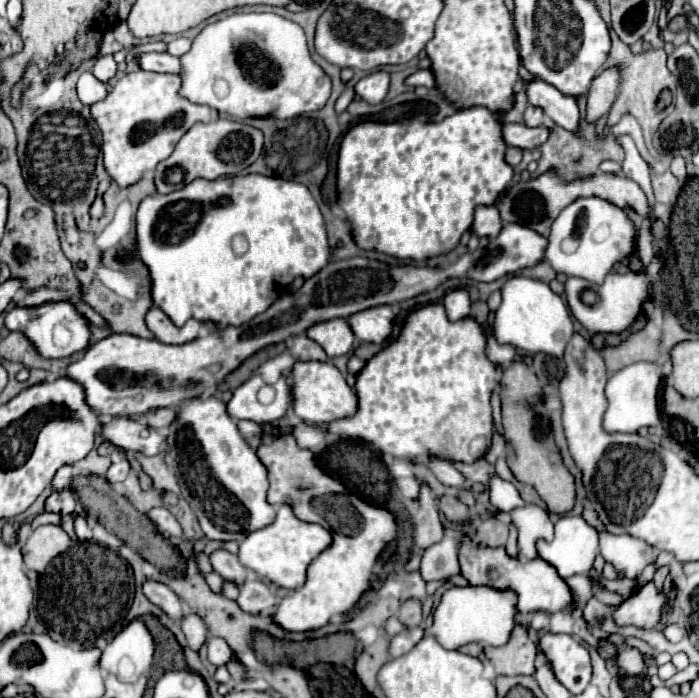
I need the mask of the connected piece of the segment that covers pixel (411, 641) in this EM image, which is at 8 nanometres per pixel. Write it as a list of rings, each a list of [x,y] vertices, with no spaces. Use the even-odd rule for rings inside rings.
[[[405,628],[403,632],[395,634],[391,638],[391,644],[389,644],[389,656],[391,658],[399,658],[403,654],[407,654],[419,640],[423,638],[423,628]]]

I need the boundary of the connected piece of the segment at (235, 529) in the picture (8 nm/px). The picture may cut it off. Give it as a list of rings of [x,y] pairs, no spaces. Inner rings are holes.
[[[217,396],[191,398],[181,406],[177,418],[167,430],[167,464],[173,466],[181,494],[197,516],[207,540],[243,540],[255,528],[263,528],[275,520],[275,508],[267,502],[267,468],[259,460],[257,452],[243,440],[235,420],[227,414],[225,402]]]

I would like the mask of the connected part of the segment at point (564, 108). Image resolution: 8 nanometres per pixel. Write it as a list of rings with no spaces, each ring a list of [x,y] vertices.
[[[537,80],[527,84],[527,98],[529,104],[539,106],[555,124],[575,130],[579,122],[579,108],[571,96],[563,96],[555,86]]]

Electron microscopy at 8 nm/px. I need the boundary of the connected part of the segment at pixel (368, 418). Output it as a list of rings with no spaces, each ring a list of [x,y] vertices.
[[[429,304],[411,312],[405,320],[401,336],[395,342],[389,342],[359,372],[355,384],[359,396],[357,414],[347,420],[331,422],[331,432],[343,438],[361,438],[385,454],[407,460],[427,454],[461,462],[473,462],[481,458],[491,444],[493,416],[489,400],[497,386],[495,366],[485,356],[485,342],[483,328],[473,318],[451,322],[447,320],[445,308],[441,304]]]

